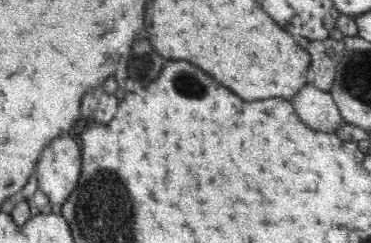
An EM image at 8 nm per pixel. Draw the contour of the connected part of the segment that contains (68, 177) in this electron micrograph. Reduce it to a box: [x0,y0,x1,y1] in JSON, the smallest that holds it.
[34,139,83,205]

